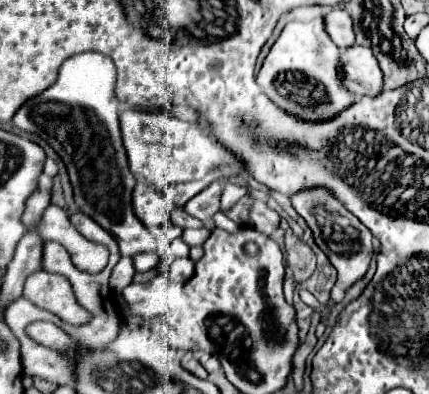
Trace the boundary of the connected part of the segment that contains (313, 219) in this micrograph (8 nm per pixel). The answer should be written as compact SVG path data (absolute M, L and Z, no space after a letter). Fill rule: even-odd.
M311 187L311 189L303 189L295 195L291 195L291 205L307 221L309 229L313 231L315 243L319 245L319 249L329 257L329 261L337 269L339 275L337 275L337 283L331 291L331 301L341 303L345 289L349 285L353 285L355 281L359 281L369 269L369 263L373 257L371 231L363 223L359 223L359 219L353 213L349 213L343 207L343 203L325 187Z

